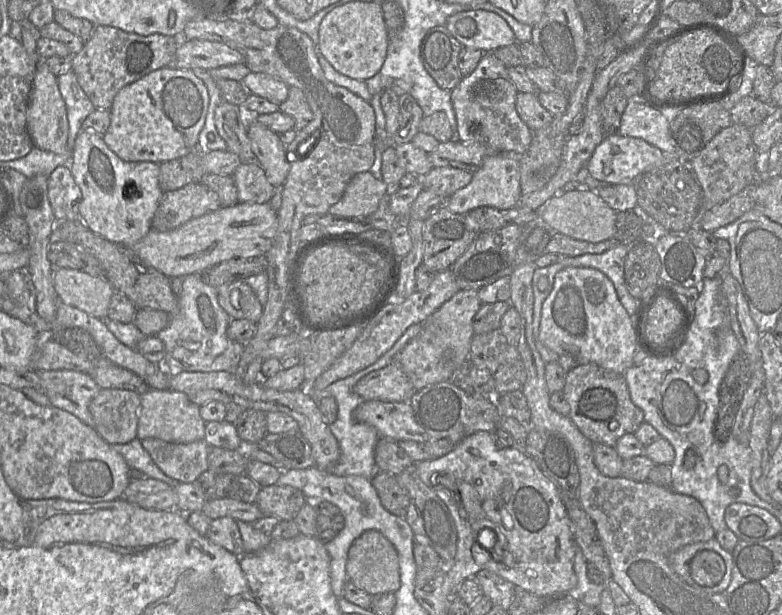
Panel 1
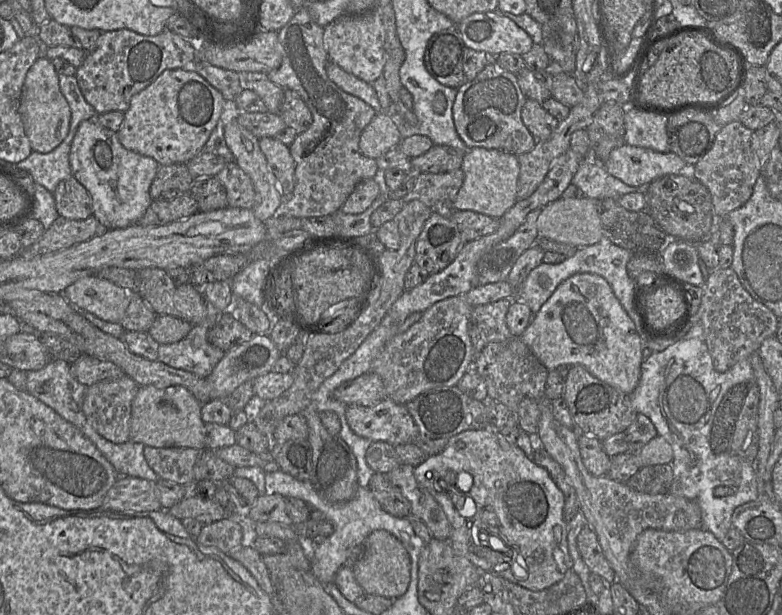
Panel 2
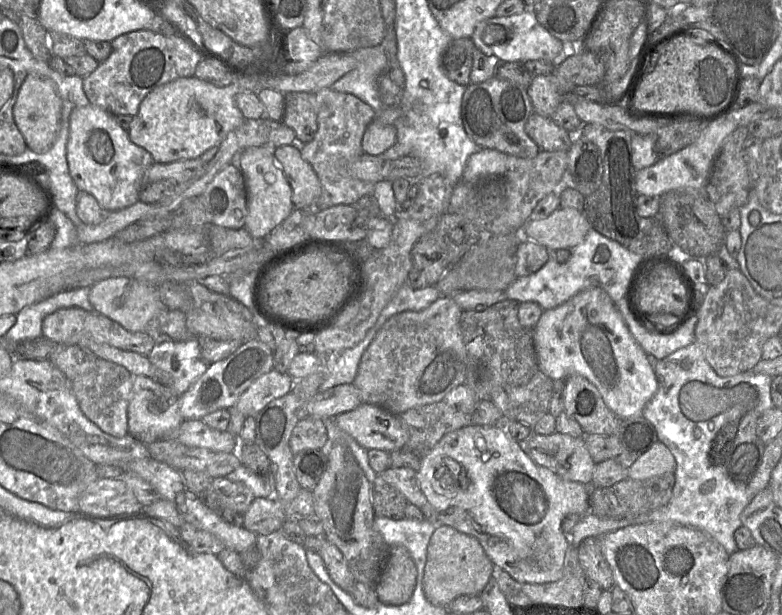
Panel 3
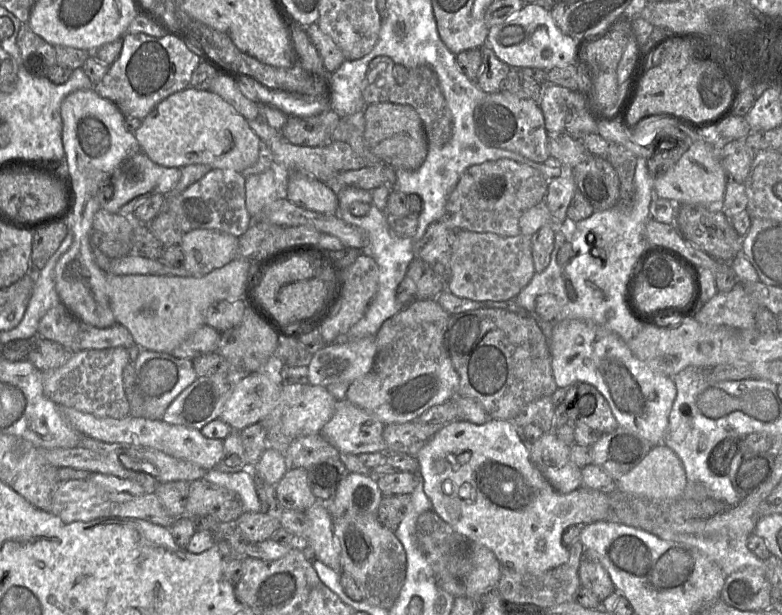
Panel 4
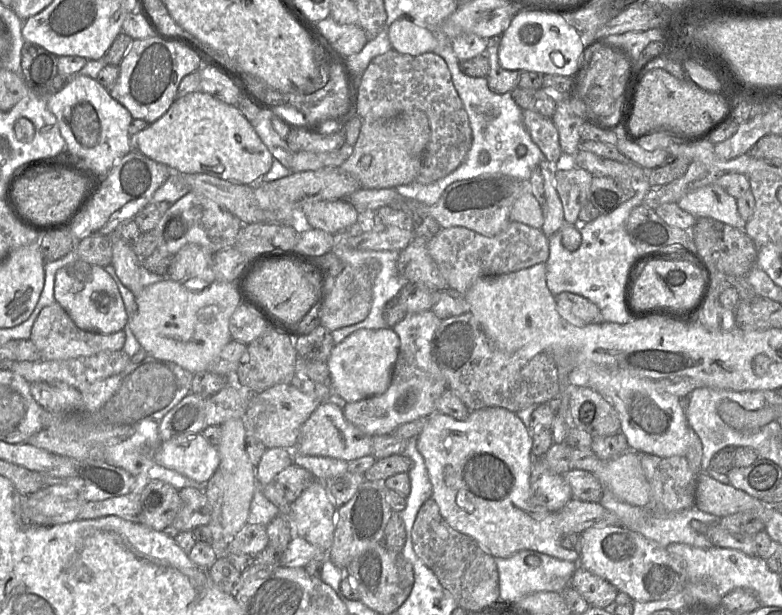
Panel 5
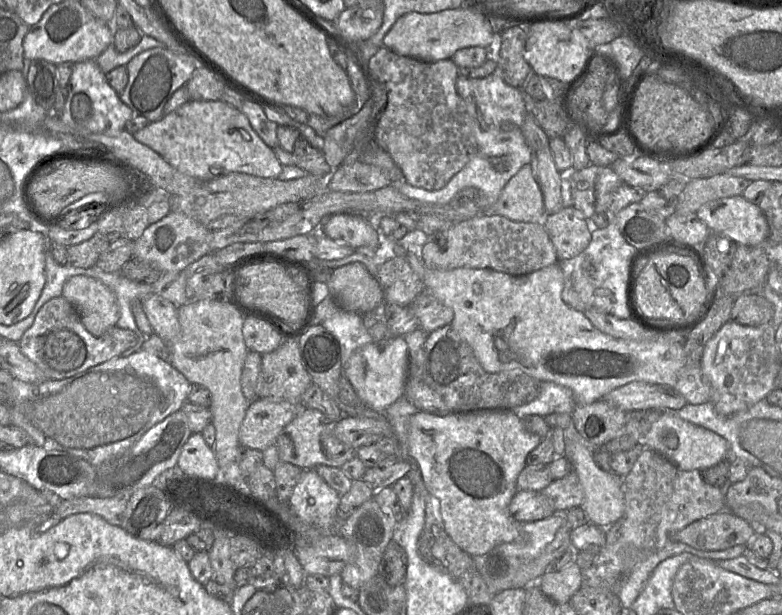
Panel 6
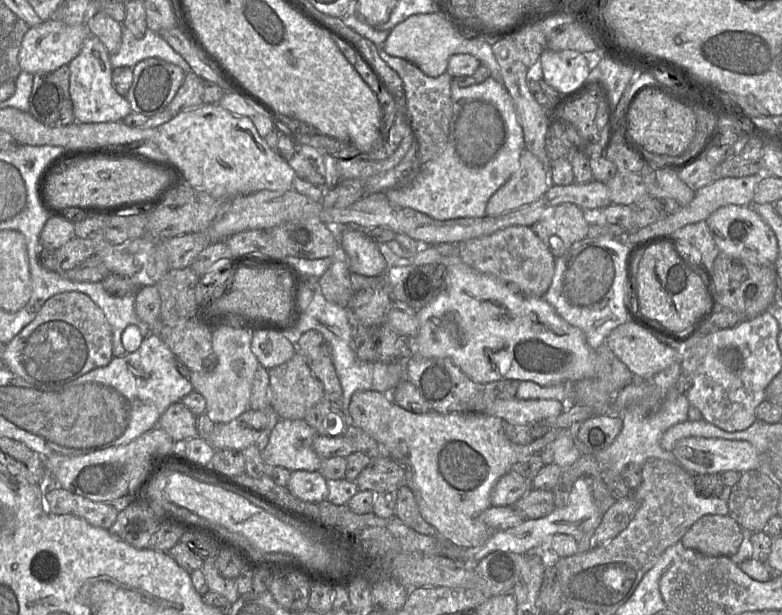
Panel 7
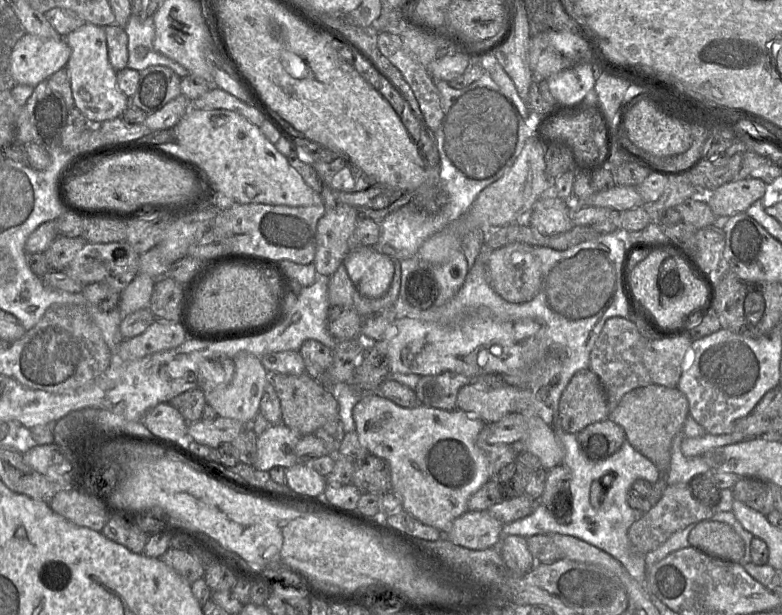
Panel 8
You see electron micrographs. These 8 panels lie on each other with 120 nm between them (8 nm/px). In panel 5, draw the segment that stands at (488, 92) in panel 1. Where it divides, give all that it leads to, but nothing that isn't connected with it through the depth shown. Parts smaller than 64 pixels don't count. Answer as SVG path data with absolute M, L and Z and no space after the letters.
M531 110L522 111L524 125L533 142L539 147L548 162L557 162L562 150L558 130L552 118L547 118Z

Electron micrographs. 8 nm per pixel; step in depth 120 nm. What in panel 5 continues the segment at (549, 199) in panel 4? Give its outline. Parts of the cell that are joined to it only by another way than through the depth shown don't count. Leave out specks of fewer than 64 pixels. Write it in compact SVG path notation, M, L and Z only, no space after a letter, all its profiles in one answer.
M577 166L555 173L555 189L562 204L565 223L576 223L580 208L587 200L592 177Z

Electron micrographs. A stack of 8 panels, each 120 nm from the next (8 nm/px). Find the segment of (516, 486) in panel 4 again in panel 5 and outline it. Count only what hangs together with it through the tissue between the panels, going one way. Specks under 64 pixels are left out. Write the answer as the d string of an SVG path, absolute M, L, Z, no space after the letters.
M491 407L472 410L464 420L456 420L440 412L432 413L417 436L416 447L424 460L432 486L431 499L438 506L439 514L451 528L471 537L485 553L493 558L507 558L521 550L532 550L578 563L580 554L560 545L558 512L551 512L532 502L532 442L532 432L514 412Z

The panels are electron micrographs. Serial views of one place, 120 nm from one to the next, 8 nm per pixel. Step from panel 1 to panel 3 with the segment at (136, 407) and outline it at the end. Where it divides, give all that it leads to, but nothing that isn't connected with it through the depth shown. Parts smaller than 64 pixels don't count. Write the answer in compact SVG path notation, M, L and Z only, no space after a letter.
M98 358L90 372L71 379L71 388L84 415L103 432L123 437L128 434L128 406L134 375L126 368Z

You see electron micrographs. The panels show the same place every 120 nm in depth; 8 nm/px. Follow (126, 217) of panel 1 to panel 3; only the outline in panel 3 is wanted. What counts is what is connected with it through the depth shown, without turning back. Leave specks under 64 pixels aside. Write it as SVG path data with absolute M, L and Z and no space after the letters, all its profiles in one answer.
M88 104L75 108L69 118L66 158L70 176L79 191L90 194L104 210L116 212L136 204L143 189L143 175L154 163L116 122L115 115Z

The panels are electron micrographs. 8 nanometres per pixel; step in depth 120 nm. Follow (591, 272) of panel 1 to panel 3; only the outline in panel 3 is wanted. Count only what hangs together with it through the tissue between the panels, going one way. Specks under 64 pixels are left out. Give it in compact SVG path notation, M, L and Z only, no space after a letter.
M599 287L582 290L563 304L544 310L531 333L540 371L553 381L572 375L583 376L595 385L606 406L622 420L642 416L644 406L658 389L653 368L657 359L644 352L610 296Z

